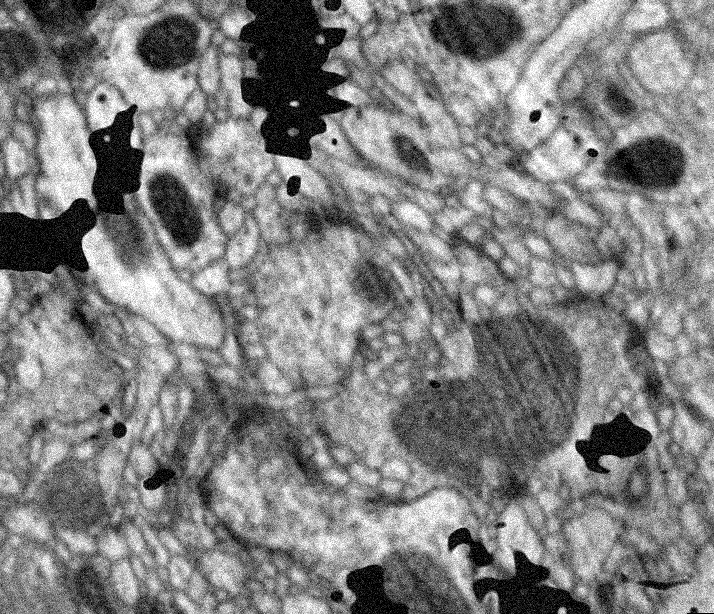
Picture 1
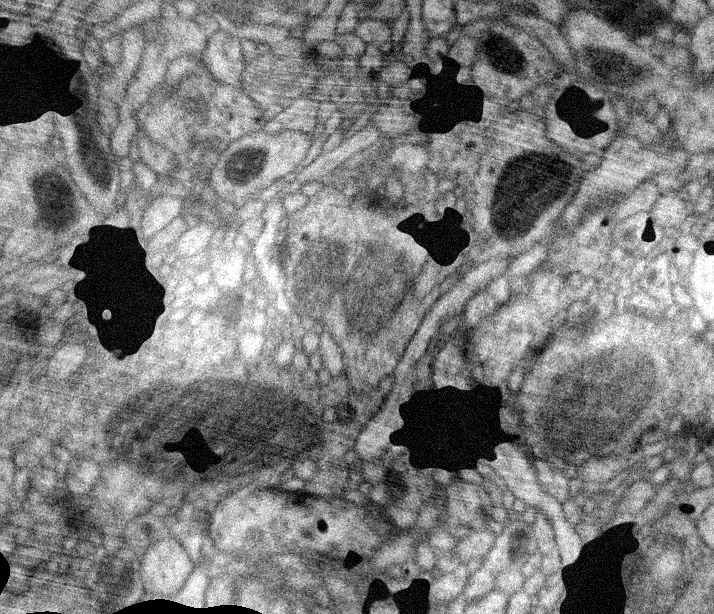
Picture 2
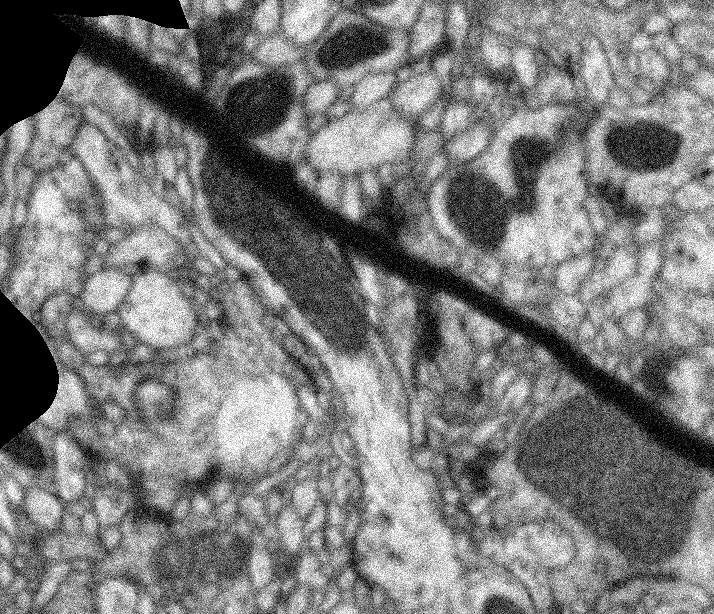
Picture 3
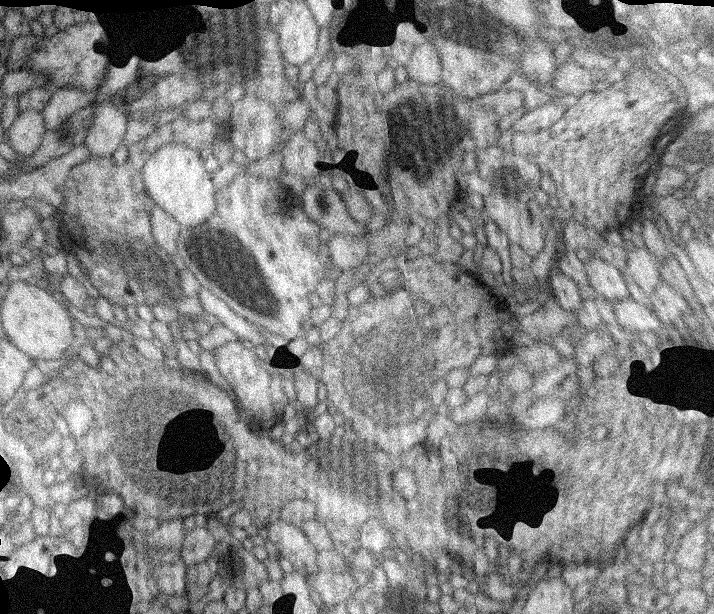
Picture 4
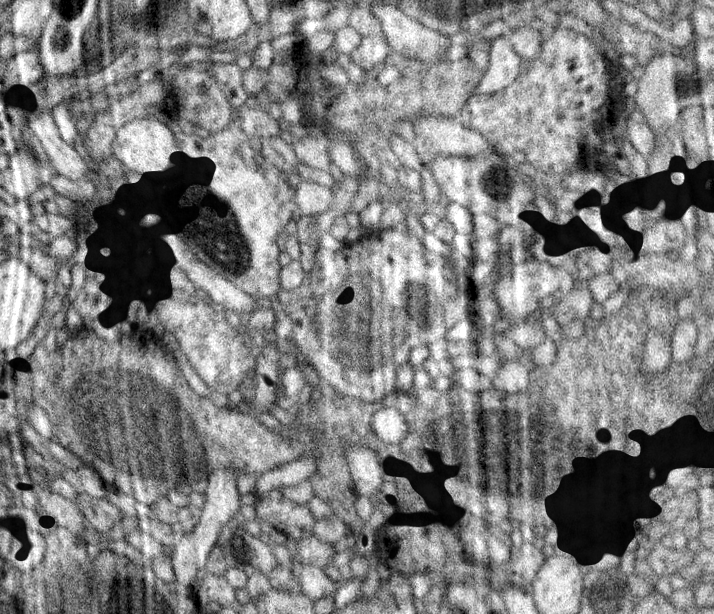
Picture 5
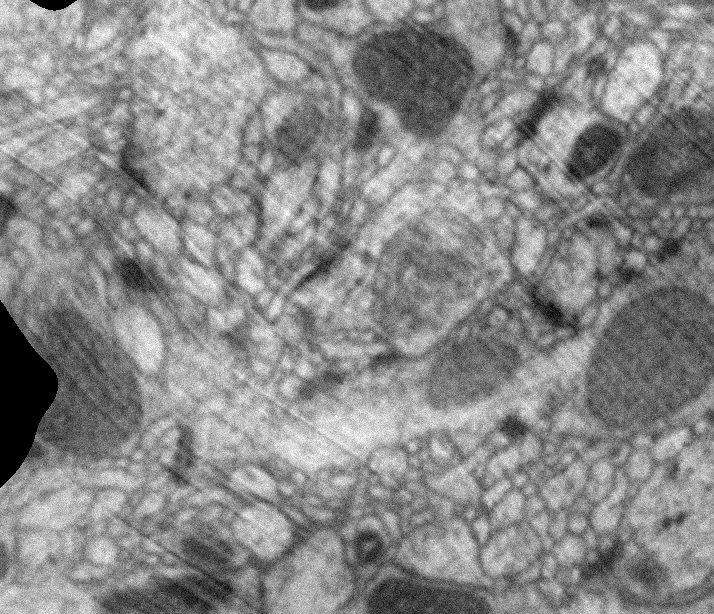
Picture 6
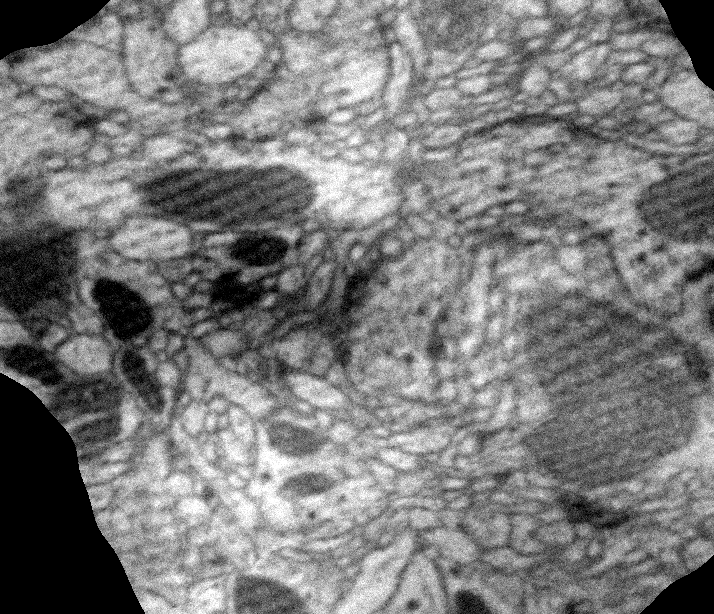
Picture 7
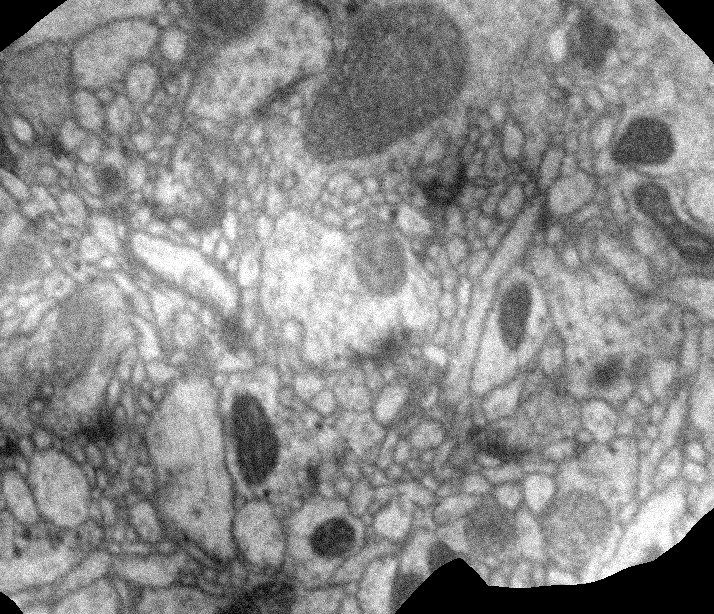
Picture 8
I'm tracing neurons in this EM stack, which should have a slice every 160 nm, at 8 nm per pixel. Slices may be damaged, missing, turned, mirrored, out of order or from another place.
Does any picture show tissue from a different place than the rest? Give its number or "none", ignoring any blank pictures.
none

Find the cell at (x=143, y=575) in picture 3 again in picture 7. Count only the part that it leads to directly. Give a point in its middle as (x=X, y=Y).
(x=456, y=18)

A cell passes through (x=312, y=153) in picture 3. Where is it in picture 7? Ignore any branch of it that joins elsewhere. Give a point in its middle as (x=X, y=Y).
(x=205, y=376)

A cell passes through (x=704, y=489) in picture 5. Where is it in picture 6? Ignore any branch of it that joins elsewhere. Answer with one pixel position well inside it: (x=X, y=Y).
(x=111, y=501)

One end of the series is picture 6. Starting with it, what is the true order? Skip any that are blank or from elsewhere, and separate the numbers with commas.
6, 4, 5, 2, 8, 1, 7, 3

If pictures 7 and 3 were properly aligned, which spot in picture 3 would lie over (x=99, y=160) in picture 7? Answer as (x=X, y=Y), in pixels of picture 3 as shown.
(x=189, y=157)

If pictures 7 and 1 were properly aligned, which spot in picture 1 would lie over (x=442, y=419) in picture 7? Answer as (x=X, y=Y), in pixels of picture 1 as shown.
(x=429, y=286)

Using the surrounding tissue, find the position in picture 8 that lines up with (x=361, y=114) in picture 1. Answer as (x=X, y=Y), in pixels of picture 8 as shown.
(x=490, y=391)

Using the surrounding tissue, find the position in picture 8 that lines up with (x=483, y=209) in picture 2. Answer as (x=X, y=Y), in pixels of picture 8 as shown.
(x=267, y=410)

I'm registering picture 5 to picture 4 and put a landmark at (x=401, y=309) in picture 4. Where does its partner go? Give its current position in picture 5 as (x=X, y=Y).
(x=358, y=255)

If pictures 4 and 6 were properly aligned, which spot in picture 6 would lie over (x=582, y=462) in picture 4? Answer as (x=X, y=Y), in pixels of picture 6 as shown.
(x=239, y=418)

